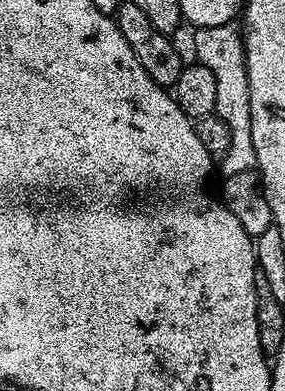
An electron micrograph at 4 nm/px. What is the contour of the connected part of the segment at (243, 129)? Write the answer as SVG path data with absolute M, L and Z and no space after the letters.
M233 23L224 26L208 26L207 28L195 28L194 52L197 63L208 66L216 77L216 115L228 122L228 130L232 130L232 146L228 154L220 161L223 177L232 174L244 174L257 169L258 159L256 150L252 144L252 106L250 105L250 87L248 86L248 74L246 73L246 46L241 31L234 29Z

